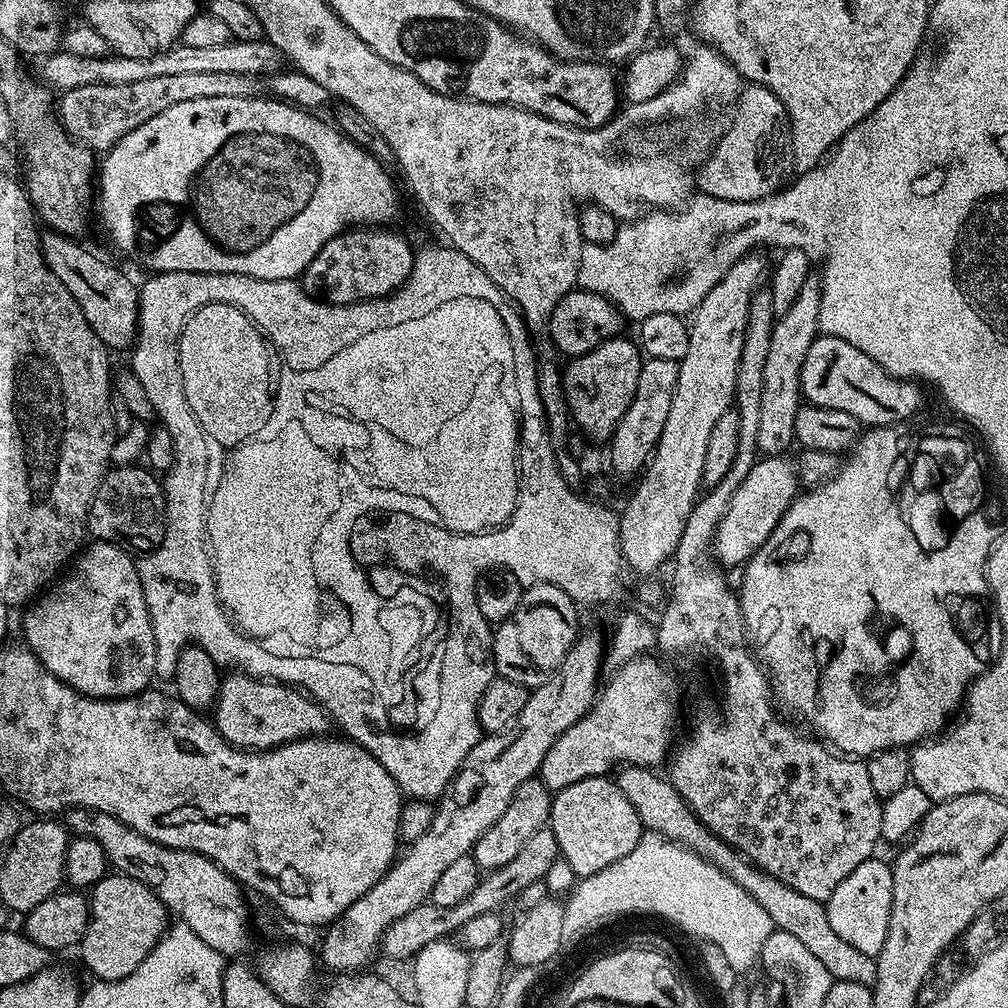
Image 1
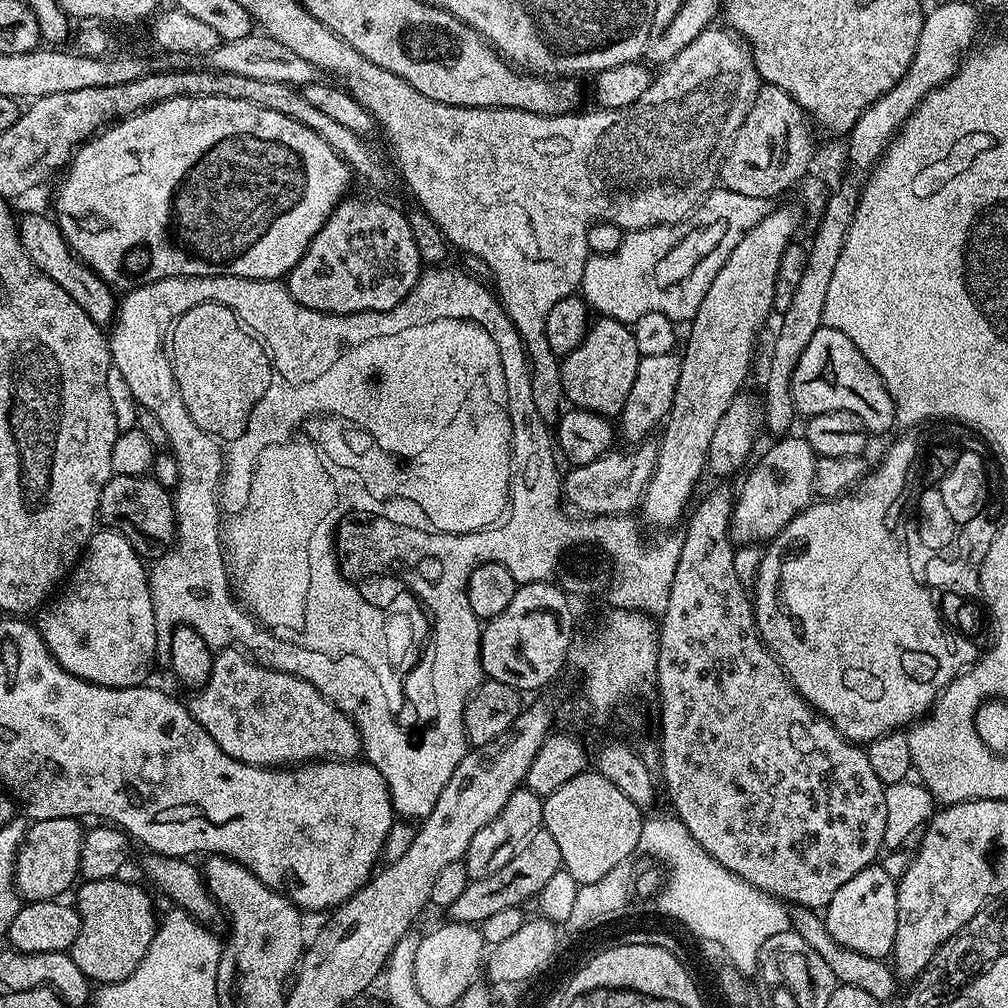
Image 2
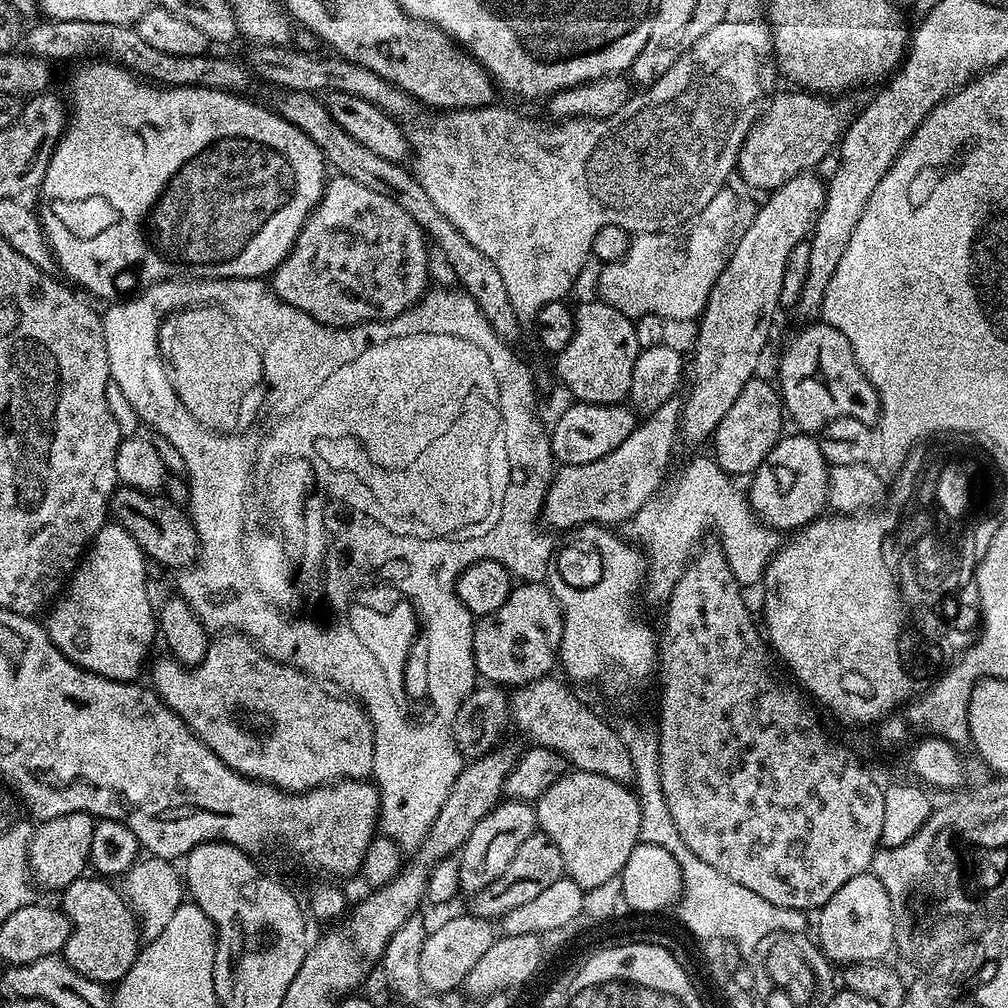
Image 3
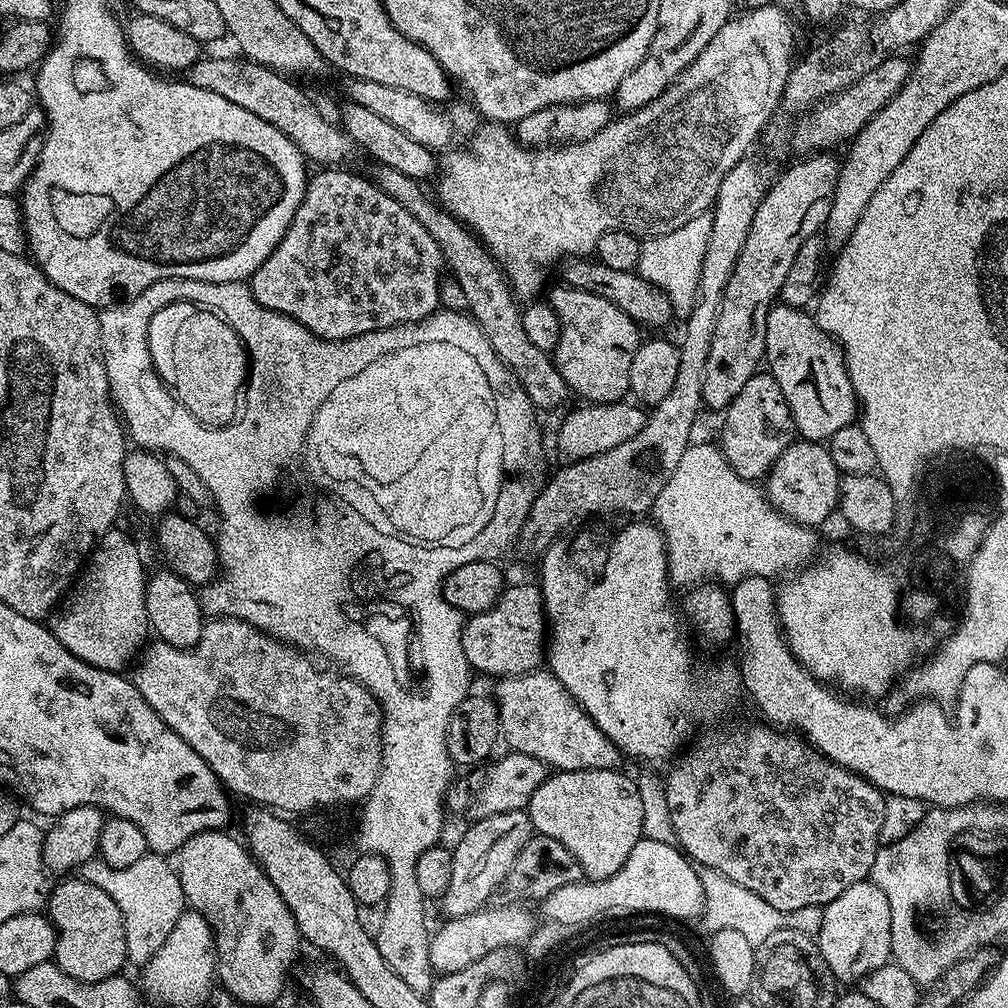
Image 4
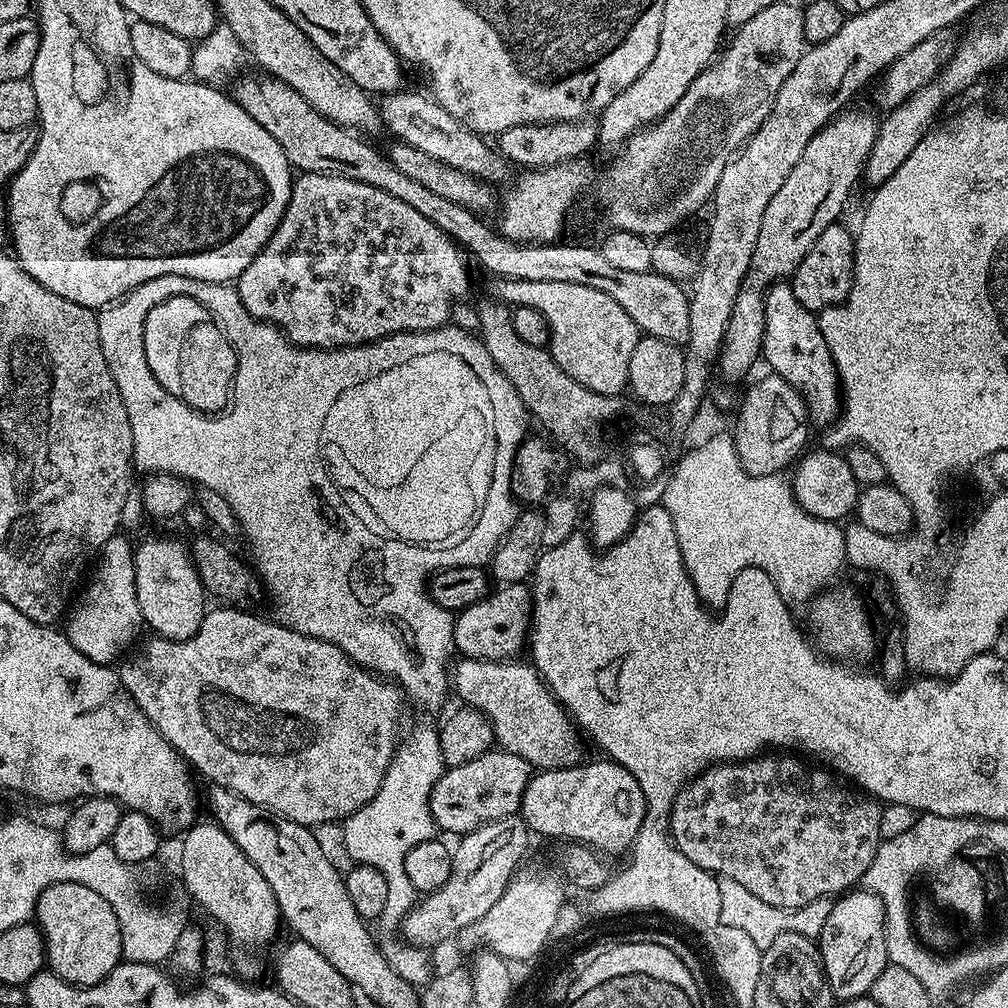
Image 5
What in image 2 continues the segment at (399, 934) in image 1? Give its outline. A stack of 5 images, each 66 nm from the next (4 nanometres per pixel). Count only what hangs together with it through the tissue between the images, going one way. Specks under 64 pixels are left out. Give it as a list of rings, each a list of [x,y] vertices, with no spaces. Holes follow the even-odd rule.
[[[538,831],[526,841],[502,866],[502,870],[494,870],[494,874],[486,874],[486,878],[469,880],[466,890],[447,908],[446,912],[455,923],[484,924],[486,918],[498,914],[502,910],[520,908],[527,900],[535,901],[541,890],[554,878],[554,874],[562,871],[562,850],[558,850],[558,842],[554,842],[554,834]]]

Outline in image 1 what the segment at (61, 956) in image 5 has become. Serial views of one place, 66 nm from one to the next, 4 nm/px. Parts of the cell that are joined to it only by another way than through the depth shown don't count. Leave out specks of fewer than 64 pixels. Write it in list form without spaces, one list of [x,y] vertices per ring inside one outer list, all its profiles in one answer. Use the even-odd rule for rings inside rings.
[[[123,874],[104,875],[90,889],[90,907],[92,916],[78,953],[97,980],[121,980],[126,974],[134,974],[170,924],[170,913],[160,898],[140,880]]]

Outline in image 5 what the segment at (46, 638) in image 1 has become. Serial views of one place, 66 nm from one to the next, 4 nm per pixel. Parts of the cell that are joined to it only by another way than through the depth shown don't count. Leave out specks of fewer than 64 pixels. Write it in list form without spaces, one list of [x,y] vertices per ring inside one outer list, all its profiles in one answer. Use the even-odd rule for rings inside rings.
[[[124,534],[112,536],[95,557],[92,581],[83,585],[80,601],[77,604],[75,601],[67,613],[67,638],[74,650],[78,650],[78,654],[86,654],[90,662],[115,665],[137,643],[136,635],[142,629],[142,621],[138,610],[138,590],[134,586],[135,557],[133,541],[128,541]]]

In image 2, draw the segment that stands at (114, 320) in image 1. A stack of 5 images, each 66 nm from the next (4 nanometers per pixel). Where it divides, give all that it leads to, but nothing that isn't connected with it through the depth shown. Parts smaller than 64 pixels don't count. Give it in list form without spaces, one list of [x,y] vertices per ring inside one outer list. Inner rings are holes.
[[[28,212],[25,216],[19,217],[18,227],[20,241],[30,262],[34,262],[34,266],[38,266],[38,270],[42,270],[42,274],[46,274],[51,280],[58,282],[58,286],[62,286],[62,290],[66,290],[66,294],[70,294],[70,298],[74,298],[74,302],[78,302],[78,306],[82,306],[82,310],[86,310],[86,314],[90,314],[94,323],[101,326],[111,325],[118,311],[117,293],[89,264],[76,257],[71,246],[64,241],[60,225],[56,223],[55,219],[51,215],[43,216],[40,212]]]

